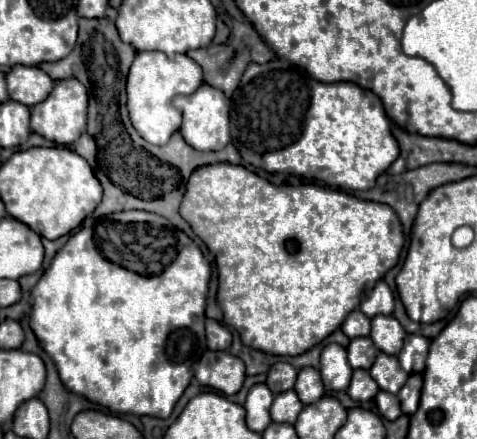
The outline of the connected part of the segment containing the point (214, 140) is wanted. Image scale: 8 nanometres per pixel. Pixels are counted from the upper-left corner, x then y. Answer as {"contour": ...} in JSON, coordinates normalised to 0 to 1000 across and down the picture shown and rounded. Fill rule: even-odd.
{"contour":[[[423,191],[403,219],[377,219],[373,246],[382,251],[382,264],[386,264],[377,301],[403,337],[457,342],[482,323],[482,260],[478,260],[482,241],[478,241],[478,223],[470,219],[465,205]]]}

